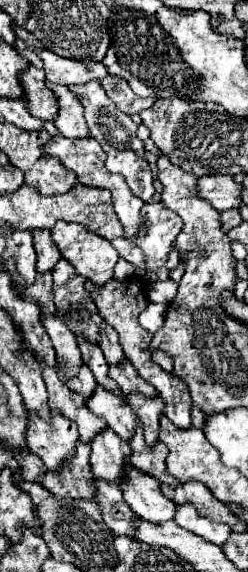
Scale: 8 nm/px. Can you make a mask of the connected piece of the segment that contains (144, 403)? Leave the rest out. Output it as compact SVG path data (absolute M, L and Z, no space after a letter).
M131 392L127 396L127 400L133 406L137 418L143 422L145 442L153 446L157 442L157 436L159 436L159 414L163 410L163 398L159 398L159 396L147 398L141 392Z

